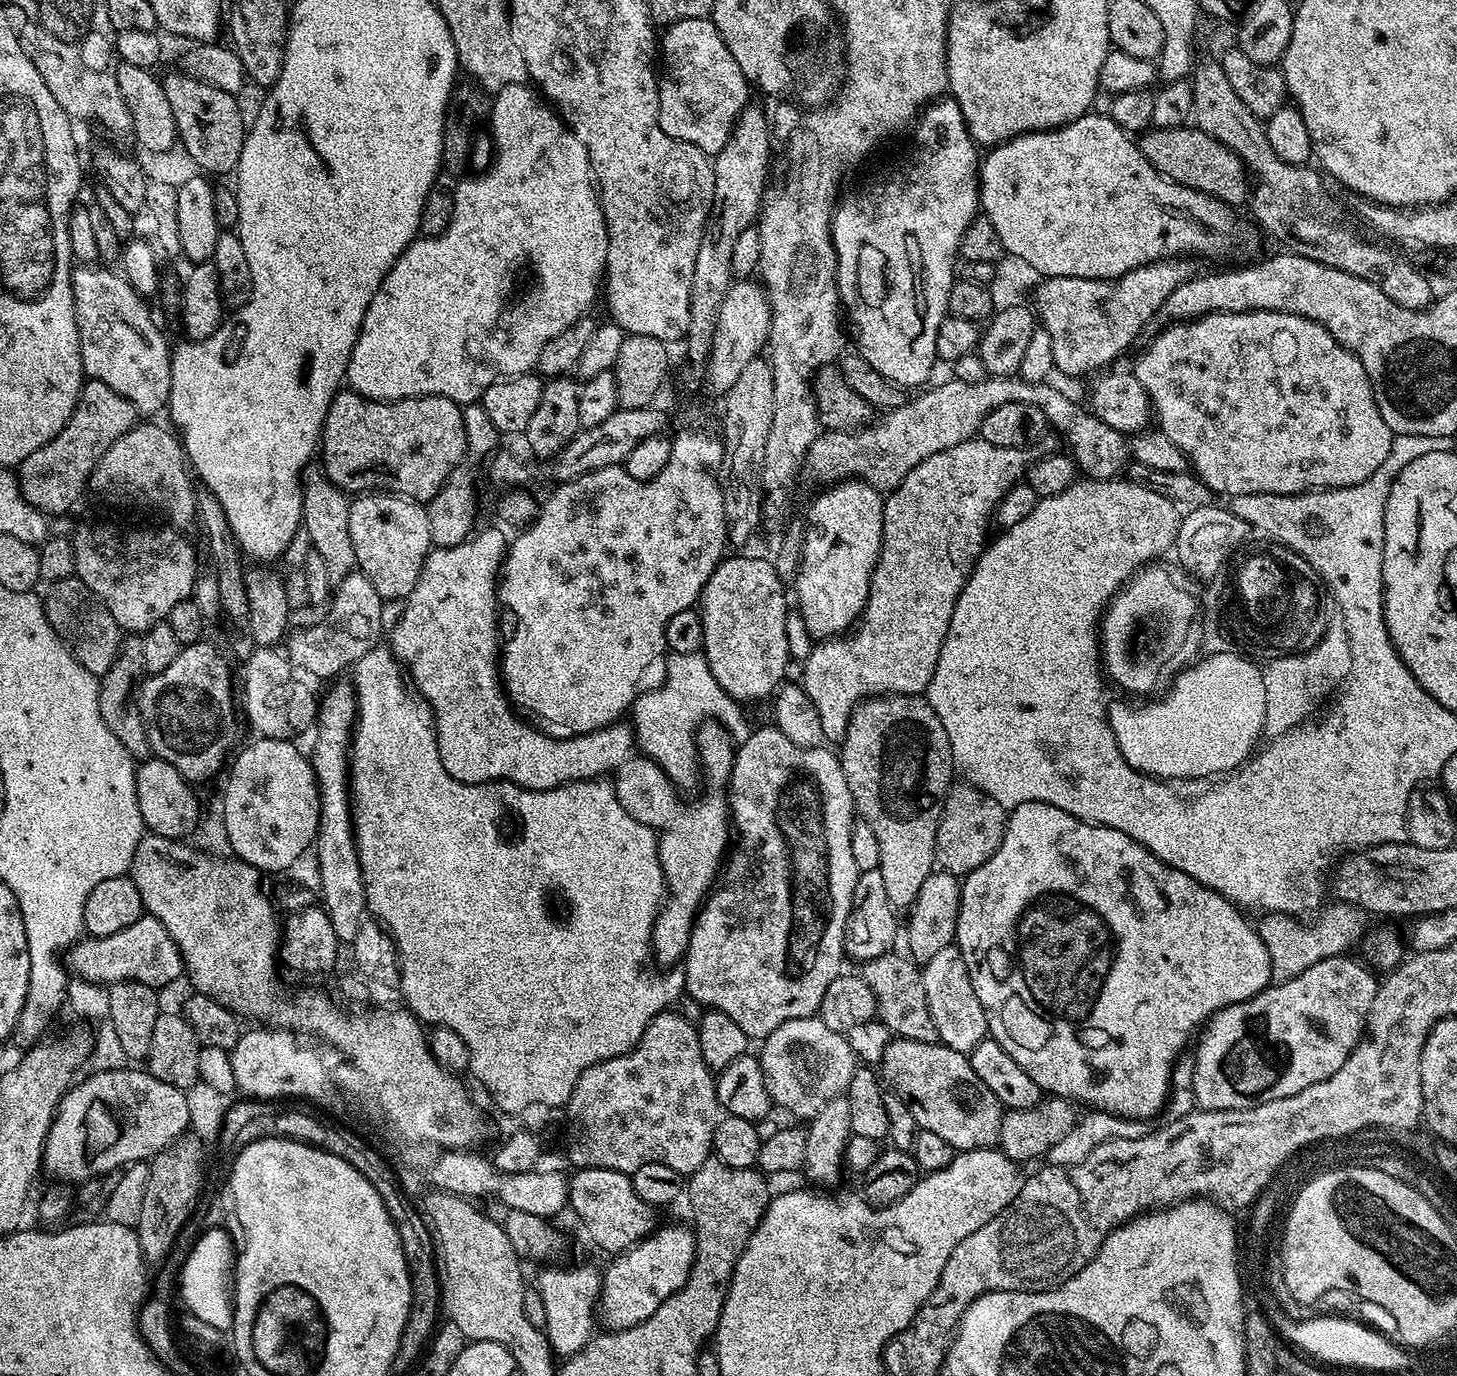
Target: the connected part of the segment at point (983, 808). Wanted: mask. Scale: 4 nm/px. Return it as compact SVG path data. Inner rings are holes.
M967 782L953 783L944 799L944 809L938 822L936 835L936 863L943 871L957 878L978 870L998 850L1004 837L1006 810L990 794Z

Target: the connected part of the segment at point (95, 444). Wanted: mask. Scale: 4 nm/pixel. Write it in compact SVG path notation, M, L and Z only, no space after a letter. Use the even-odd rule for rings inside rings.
M89 379L76 403L70 422L46 446L34 450L18 465L20 493L30 506L49 518L68 512L89 487L92 471L112 445L138 424L136 407L101 380Z

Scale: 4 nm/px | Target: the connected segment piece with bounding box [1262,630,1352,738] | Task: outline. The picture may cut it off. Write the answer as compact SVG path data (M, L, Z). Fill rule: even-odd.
M1332 630L1311 652L1301 652L1298 656L1287 656L1281 660L1270 660L1263 665L1266 682L1266 738L1275 738L1297 724L1305 723L1306 718L1320 703L1326 690L1326 668L1334 666L1346 670L1352 665L1352 655L1348 652L1348 638L1343 631Z

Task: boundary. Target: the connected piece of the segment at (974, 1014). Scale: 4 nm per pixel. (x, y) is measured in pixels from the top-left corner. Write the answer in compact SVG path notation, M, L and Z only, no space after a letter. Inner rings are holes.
M953 946L934 954L930 962L922 965L922 971L922 986L926 986L930 1018L934 1018L934 1026L938 1026L939 1043L955 1052L972 1052L978 1042L986 1039L989 1030L982 1002L978 1002L978 994L974 994L974 986L970 982L970 974L966 970L960 949Z

